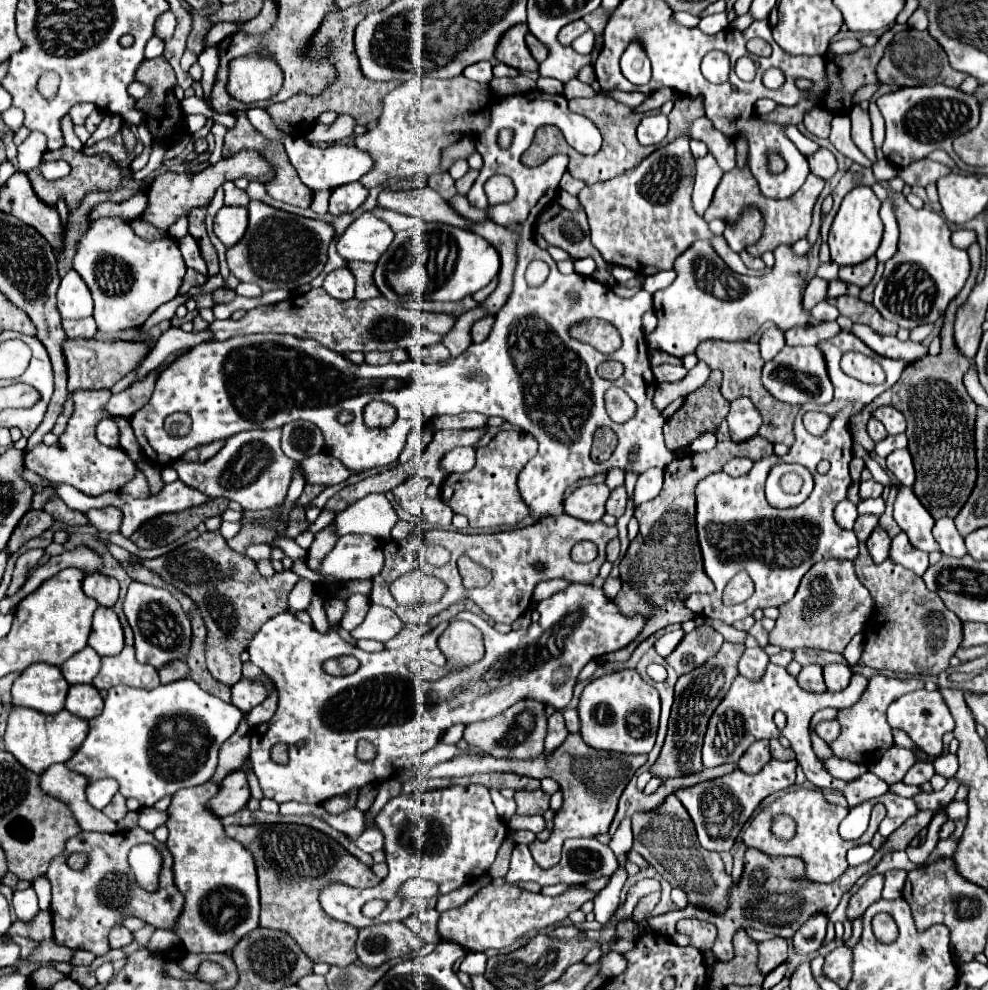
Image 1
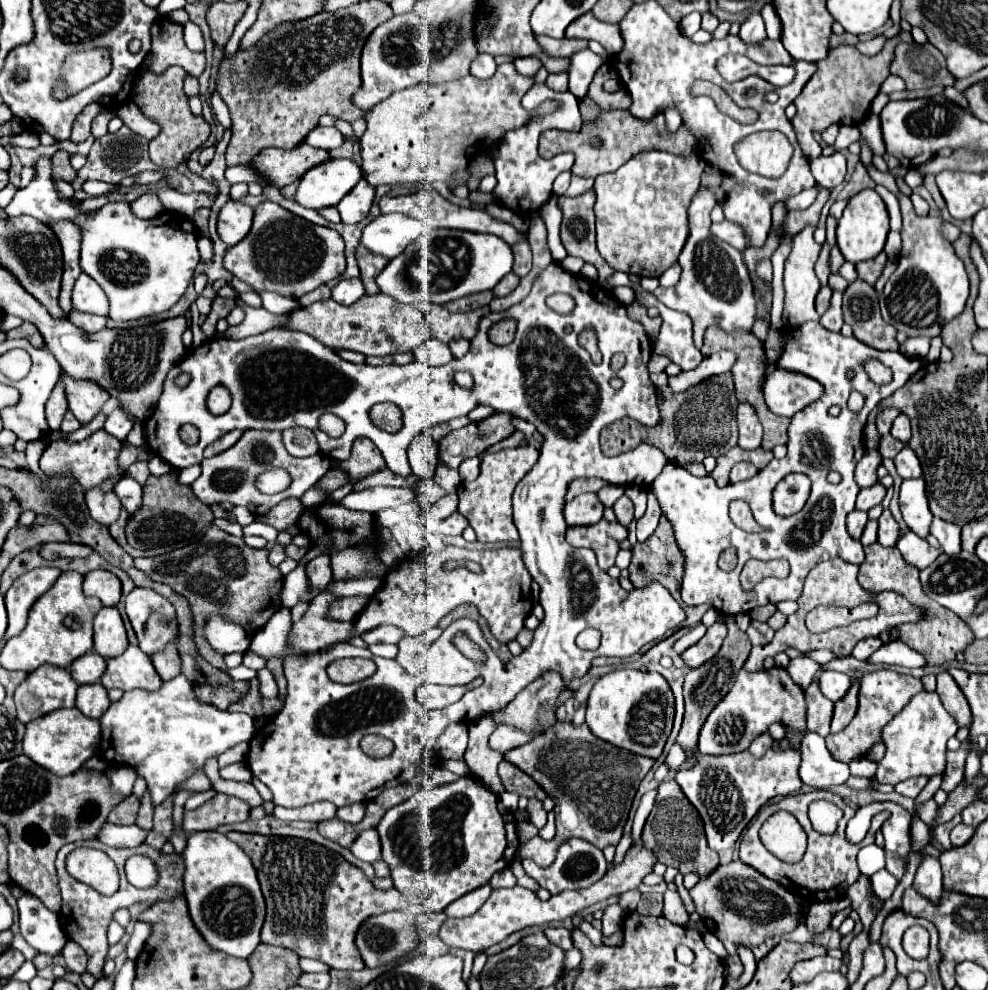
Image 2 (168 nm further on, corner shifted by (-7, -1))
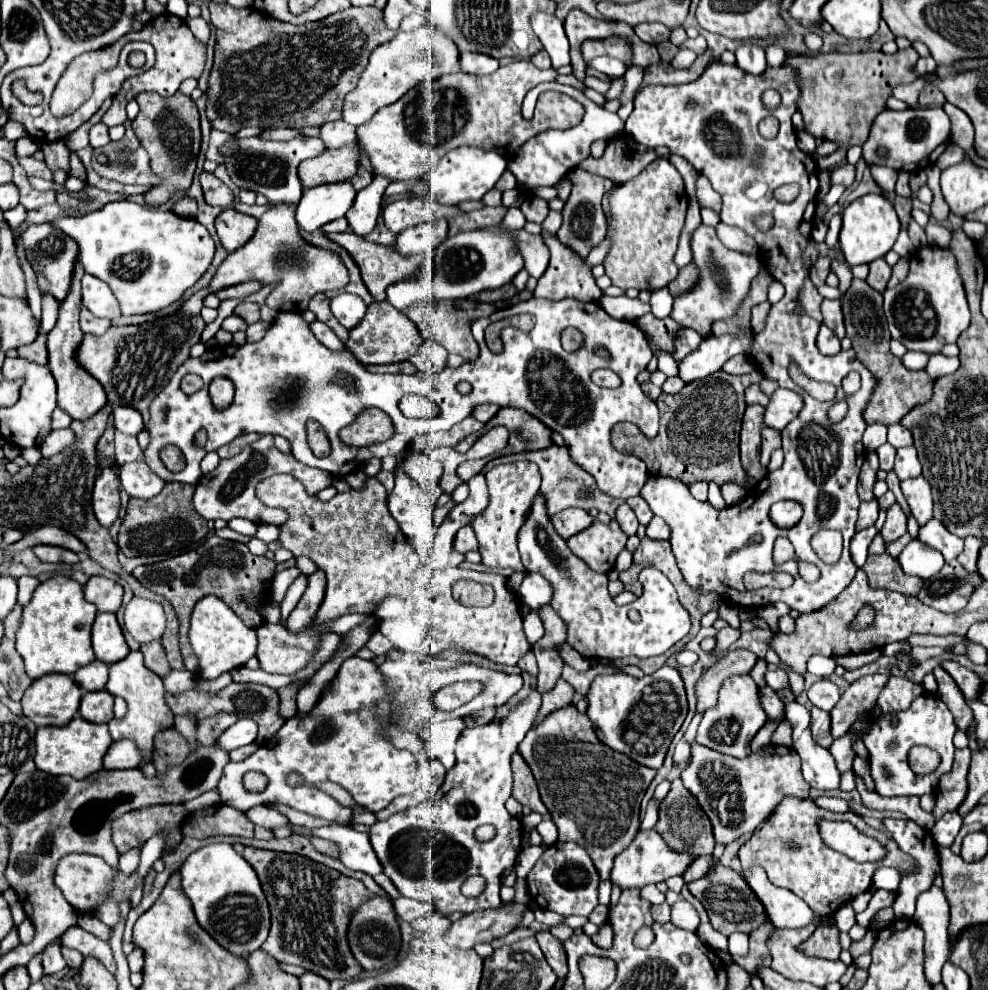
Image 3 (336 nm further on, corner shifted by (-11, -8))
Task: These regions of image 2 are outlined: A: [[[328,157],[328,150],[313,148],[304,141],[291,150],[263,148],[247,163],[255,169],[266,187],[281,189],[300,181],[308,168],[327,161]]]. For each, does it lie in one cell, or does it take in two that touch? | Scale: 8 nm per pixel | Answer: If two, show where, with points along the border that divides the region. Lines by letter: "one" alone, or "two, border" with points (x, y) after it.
A: one

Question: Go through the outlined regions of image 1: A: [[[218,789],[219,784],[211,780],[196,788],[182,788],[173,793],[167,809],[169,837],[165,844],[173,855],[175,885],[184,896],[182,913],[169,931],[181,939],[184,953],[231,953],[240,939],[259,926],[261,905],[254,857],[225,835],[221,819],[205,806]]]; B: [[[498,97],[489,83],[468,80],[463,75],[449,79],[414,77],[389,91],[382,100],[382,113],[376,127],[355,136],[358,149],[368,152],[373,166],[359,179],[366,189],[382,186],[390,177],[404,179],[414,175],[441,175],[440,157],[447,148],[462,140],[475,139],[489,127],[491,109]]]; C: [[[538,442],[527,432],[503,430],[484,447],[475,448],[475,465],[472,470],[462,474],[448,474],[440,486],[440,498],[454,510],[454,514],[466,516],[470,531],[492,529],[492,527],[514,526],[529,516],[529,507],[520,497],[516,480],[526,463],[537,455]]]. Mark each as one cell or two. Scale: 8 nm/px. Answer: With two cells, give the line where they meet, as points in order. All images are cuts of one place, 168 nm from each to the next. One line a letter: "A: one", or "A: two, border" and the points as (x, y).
A: one
B: one
C: one

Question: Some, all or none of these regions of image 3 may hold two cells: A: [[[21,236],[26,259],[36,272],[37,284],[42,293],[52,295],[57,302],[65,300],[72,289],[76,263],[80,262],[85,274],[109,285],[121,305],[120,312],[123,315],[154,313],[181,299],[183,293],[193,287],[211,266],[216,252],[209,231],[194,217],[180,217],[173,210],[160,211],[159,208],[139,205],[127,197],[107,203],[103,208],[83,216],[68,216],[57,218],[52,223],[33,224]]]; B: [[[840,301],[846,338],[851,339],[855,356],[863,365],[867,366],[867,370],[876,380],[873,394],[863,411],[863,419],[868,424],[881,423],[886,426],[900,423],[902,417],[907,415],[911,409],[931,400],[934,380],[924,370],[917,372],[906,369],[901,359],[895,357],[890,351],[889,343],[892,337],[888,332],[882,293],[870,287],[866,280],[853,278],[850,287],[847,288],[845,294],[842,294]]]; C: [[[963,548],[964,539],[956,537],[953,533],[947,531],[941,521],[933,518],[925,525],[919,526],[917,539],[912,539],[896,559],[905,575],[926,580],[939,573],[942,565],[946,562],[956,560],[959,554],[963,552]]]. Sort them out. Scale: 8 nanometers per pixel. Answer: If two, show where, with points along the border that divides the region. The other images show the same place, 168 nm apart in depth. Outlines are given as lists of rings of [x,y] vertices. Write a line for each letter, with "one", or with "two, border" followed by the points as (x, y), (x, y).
A: two, border (51, 224), (74, 239), (78, 247), (79, 261)
B: one
C: two, border (916, 539), (934, 547), (946, 561)

